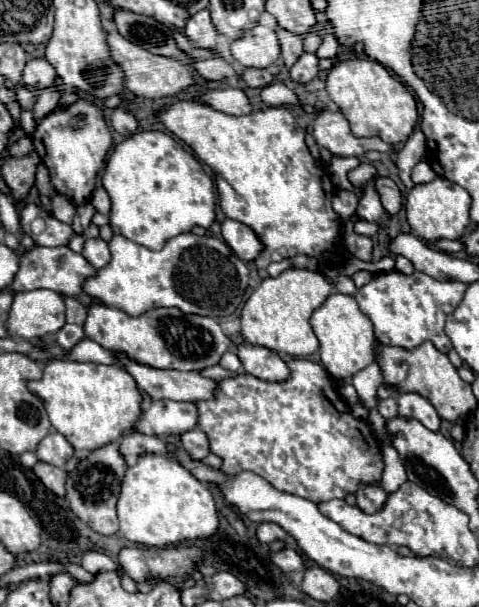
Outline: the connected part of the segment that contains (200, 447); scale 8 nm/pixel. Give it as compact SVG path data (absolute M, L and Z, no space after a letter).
M193 429L181 435L181 447L193 457L193 459L205 459L209 455L209 441L207 435L201 429Z

